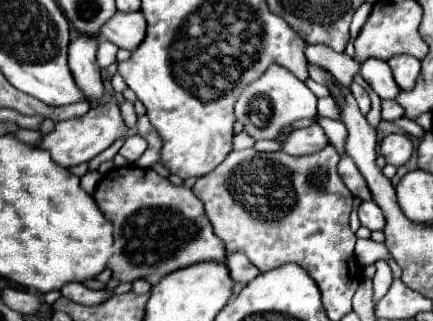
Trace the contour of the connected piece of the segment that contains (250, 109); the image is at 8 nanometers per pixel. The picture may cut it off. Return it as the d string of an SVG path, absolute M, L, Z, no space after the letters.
M269 66L261 78L251 82L239 96L235 104L235 118L245 126L245 132L255 140L277 140L277 136L289 128L299 118L317 116L317 98L315 94L289 70L283 66Z

